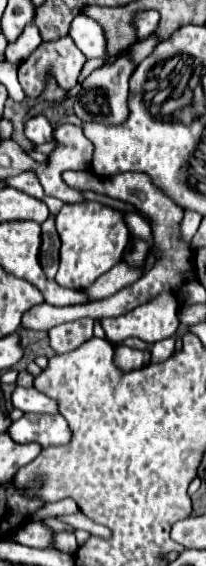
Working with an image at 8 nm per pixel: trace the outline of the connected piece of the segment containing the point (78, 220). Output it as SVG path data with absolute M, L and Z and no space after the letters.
M80 201L64 205L56 215L56 227L62 241L60 247L60 269L56 283L70 289L90 287L102 273L110 271L126 253L130 243L130 231L124 221L124 213L96 201Z

